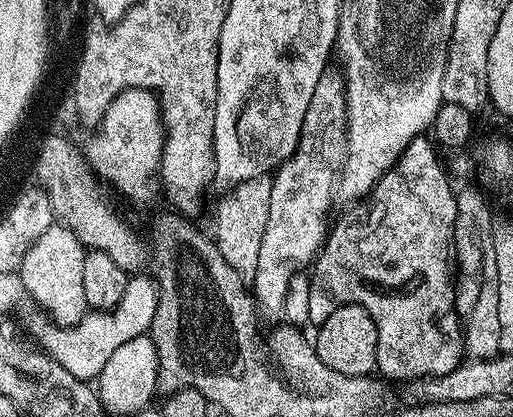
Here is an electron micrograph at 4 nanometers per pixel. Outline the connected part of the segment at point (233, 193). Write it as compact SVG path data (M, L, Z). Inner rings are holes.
M260 176L232 185L217 204L217 225L212 235L219 254L236 272L251 274L259 266L259 246L263 246L263 233L267 231L267 214L271 214L271 186L269 176Z

